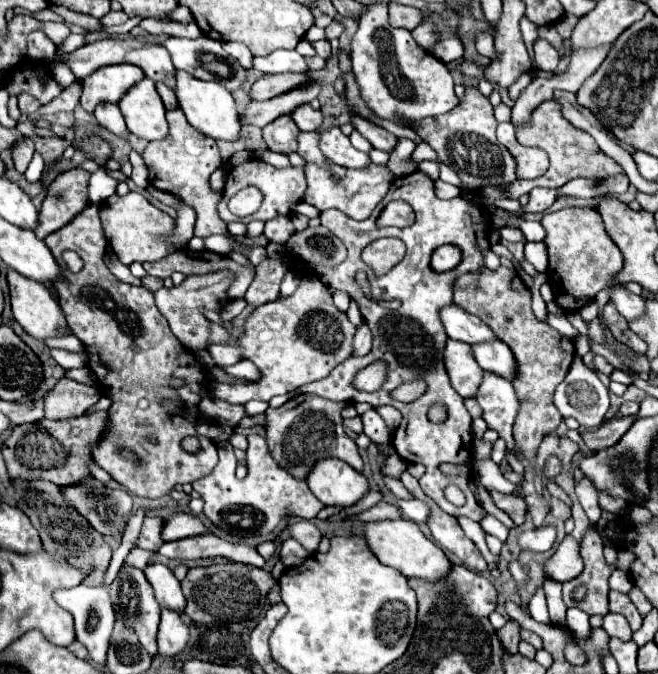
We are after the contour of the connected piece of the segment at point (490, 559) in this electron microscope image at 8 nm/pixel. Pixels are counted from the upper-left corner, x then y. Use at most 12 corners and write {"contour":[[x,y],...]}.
{"contour":[[456,516],[464,534],[478,546],[484,560],[490,566],[498,562],[498,556],[492,556],[484,530],[478,522]]}

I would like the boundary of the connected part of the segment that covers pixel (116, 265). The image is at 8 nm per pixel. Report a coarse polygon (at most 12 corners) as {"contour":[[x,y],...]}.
{"contour":[[106,254],[110,272],[130,284],[140,284],[114,254]]}

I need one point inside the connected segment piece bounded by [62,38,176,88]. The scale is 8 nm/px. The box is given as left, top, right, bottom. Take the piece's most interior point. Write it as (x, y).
(155, 61)

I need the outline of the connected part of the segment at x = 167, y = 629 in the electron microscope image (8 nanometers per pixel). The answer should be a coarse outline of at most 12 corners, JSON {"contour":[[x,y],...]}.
{"contour":[[162,608],[158,656],[176,656],[186,648],[190,630],[180,614]]}

